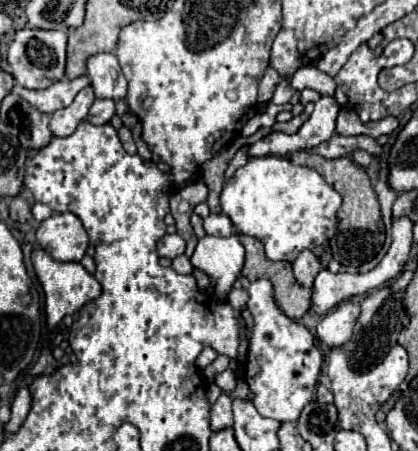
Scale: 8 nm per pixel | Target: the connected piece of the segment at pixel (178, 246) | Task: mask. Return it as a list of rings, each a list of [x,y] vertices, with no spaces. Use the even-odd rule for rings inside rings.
[[[166,233],[162,239],[158,239],[158,255],[160,257],[174,259],[184,253],[184,247],[186,247],[186,243],[178,233],[172,233],[172,235]]]

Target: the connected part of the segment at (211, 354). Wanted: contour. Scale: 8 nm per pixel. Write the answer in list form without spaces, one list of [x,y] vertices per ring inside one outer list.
[[[204,347],[202,349],[202,353],[198,355],[198,359],[196,359],[196,365],[200,367],[200,369],[204,369],[206,365],[210,365],[214,359],[218,357],[218,353],[212,349],[212,347]]]

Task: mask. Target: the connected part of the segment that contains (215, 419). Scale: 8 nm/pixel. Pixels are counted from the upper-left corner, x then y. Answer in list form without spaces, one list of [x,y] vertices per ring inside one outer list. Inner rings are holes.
[[[222,393],[212,407],[212,431],[222,431],[232,425],[232,397]]]

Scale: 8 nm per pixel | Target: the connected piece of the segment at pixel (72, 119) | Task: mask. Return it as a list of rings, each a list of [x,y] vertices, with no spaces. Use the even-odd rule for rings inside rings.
[[[86,87],[82,89],[74,103],[52,113],[50,117],[50,131],[56,135],[56,137],[66,137],[66,135],[72,135],[74,133],[74,127],[78,127],[78,123],[88,115],[88,109],[90,105],[94,103],[94,91],[92,87]]]

